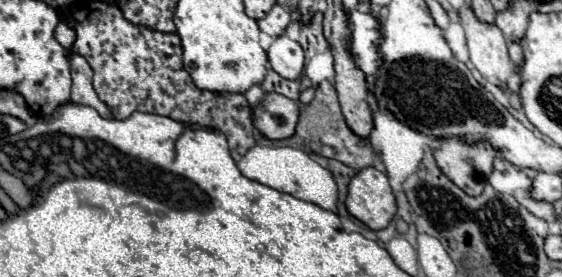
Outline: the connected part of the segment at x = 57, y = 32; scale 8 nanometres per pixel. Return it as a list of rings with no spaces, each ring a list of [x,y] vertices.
[[[58,22],[58,26],[54,28],[54,38],[64,46],[64,48],[70,48],[72,46],[72,28],[68,28],[64,22]]]

